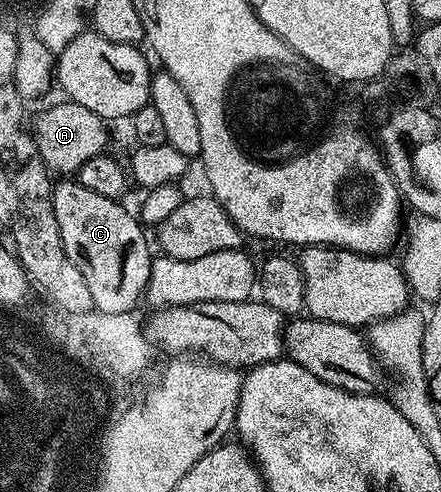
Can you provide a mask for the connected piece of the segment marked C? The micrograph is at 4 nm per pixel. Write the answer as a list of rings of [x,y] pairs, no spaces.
[[[60,180],[52,188],[52,207],[54,220],[58,220],[58,228],[62,236],[62,248],[66,248],[66,256],[82,272],[82,280],[90,287],[90,300],[93,307],[101,314],[124,314],[135,311],[136,305],[145,297],[154,251],[148,247],[145,227],[139,217],[132,214],[115,198],[98,196],[98,192],[90,192],[90,188],[82,188],[75,180]]]

